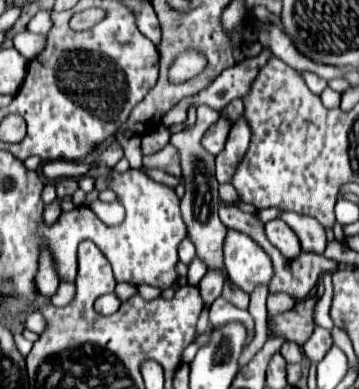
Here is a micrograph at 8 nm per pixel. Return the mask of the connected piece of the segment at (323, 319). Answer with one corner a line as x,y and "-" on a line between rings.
323,274
324,293
319,302
315,304
315,314
313,314
313,322
315,326
321,326
321,328
333,328
333,320
330,316
330,307
333,298
333,286
331,280
331,274

